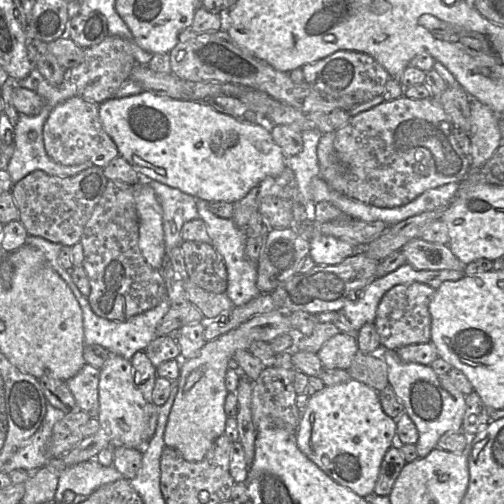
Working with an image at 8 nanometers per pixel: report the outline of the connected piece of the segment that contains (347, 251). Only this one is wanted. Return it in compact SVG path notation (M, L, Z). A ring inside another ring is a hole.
M316 235L309 243L309 256L318 266L339 264L358 251L355 245L332 236Z

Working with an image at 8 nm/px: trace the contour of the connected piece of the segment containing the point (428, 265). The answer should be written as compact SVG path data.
M414 238L401 250L406 262L417 270L461 270L464 264L453 254L448 245Z

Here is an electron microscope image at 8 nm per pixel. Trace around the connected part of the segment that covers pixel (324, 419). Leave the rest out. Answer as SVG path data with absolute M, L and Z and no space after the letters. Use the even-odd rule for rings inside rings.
M350 379L345 383L325 386L309 398L307 409L300 417L296 443L300 450L332 480L365 498L374 493L383 458L388 449L397 443L396 432L396 420L384 412L379 392L362 382Z

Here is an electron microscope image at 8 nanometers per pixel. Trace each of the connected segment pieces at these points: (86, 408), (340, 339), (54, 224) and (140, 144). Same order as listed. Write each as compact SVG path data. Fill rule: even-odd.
M85 364L74 377L66 381L78 409L91 418L97 418L99 414L99 379L100 369Z
M340 332L330 338L317 354L327 368L349 369L358 351L356 339Z
M93 166L71 177L53 176L37 170L16 182L10 192L19 210L18 221L29 235L71 247L80 243L85 225L100 201L108 181L103 168L99 166Z
M144 90L136 95L110 98L100 103L99 118L106 133L116 144L119 155L138 173L194 198L235 203L262 180L279 175L287 167L286 156L274 142L270 128L238 120L205 102L173 99Z

